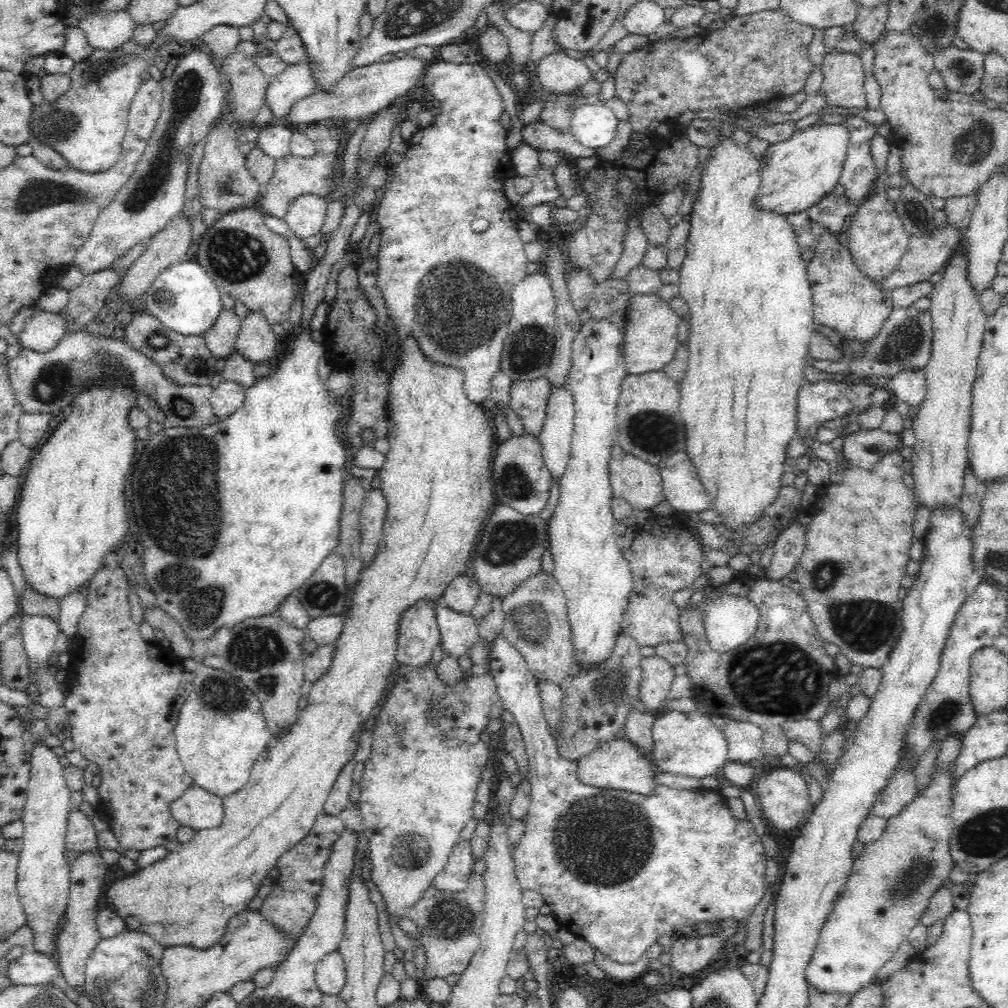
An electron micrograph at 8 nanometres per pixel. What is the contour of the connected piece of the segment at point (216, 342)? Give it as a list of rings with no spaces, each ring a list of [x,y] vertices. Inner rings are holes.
[[[222,308],[214,324],[203,334],[208,349],[218,358],[230,356],[237,352],[236,339],[241,325],[241,318],[235,309]]]

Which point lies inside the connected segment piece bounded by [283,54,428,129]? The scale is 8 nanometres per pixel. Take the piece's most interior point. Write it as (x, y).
(368, 89)

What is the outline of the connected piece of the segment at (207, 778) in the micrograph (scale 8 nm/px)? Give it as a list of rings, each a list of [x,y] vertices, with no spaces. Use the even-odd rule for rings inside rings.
[[[184,658],[183,667],[194,674],[194,680],[191,682],[193,690],[179,710],[174,728],[180,760],[192,776],[193,785],[220,797],[228,796],[250,780],[255,760],[264,754],[269,738],[273,735],[262,711],[262,701],[229,672],[210,668],[192,658]]]

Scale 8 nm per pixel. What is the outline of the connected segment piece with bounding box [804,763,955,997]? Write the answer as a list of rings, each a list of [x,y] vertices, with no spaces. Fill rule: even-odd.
[[[955,763],[945,769],[935,766],[930,782],[917,791],[896,816],[887,820],[882,836],[865,845],[863,853],[854,860],[844,890],[821,926],[818,942],[806,965],[804,973],[809,988],[813,987],[824,994],[845,994],[850,997],[856,994],[894,956],[898,945],[926,912],[930,898],[950,880],[950,872],[955,867],[950,850],[950,838],[955,830],[951,817],[954,766]]]

